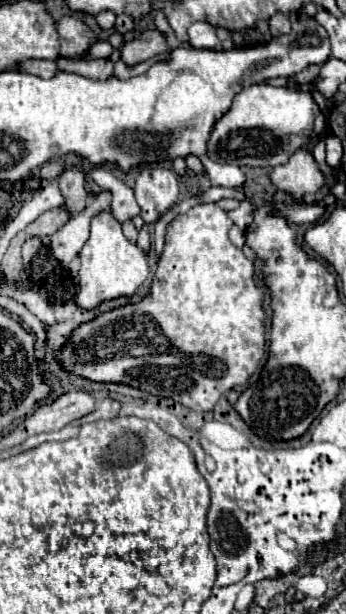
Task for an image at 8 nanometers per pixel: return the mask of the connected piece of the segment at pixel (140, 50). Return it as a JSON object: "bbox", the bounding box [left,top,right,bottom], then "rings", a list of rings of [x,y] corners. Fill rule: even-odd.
{"bbox":[120,31,168,65],"rings":[[[144,31],[140,37],[124,43],[120,47],[120,55],[122,55],[122,61],[126,65],[136,65],[136,63],[146,61],[146,59],[150,59],[162,51],[168,51],[166,39],[160,31]]]}

